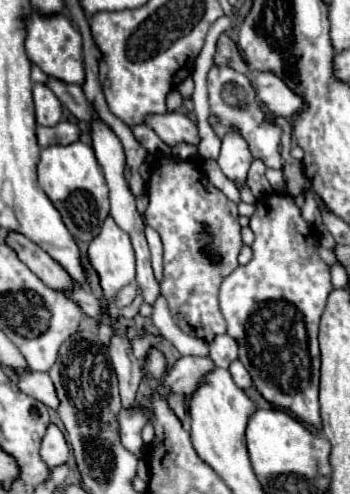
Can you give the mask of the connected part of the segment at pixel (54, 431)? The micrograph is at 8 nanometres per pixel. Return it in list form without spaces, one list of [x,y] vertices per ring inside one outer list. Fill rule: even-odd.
[[[50,426],[42,438],[42,446],[40,446],[40,458],[44,460],[44,464],[52,470],[56,466],[62,466],[68,462],[70,458],[70,446],[64,438],[64,434],[58,430],[58,426]]]

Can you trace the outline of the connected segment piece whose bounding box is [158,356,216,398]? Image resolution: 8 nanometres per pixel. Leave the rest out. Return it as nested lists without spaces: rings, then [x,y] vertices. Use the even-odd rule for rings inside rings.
[[[184,356],[180,358],[172,370],[164,376],[162,380],[162,388],[160,394],[166,398],[168,390],[174,390],[178,394],[190,396],[194,390],[198,390],[198,386],[202,384],[202,380],[210,374],[210,370],[214,370],[216,364],[210,358],[198,358],[198,356]]]

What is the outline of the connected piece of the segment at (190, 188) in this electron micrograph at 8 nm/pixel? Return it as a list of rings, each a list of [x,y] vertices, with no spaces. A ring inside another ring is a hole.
[[[176,156],[156,160],[148,180],[148,196],[150,204],[146,208],[146,224],[156,228],[164,244],[164,280],[160,284],[160,290],[168,300],[172,318],[186,334],[212,342],[214,336],[226,332],[226,320],[222,318],[218,306],[218,290],[222,280],[238,268],[236,258],[242,248],[238,208],[210,184],[196,160],[180,160]]]

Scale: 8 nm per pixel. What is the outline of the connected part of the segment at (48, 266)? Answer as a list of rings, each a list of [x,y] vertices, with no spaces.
[[[8,232],[6,244],[16,252],[16,256],[52,290],[68,290],[72,288],[72,278],[68,272],[54,262],[40,246],[30,242],[26,236]]]

